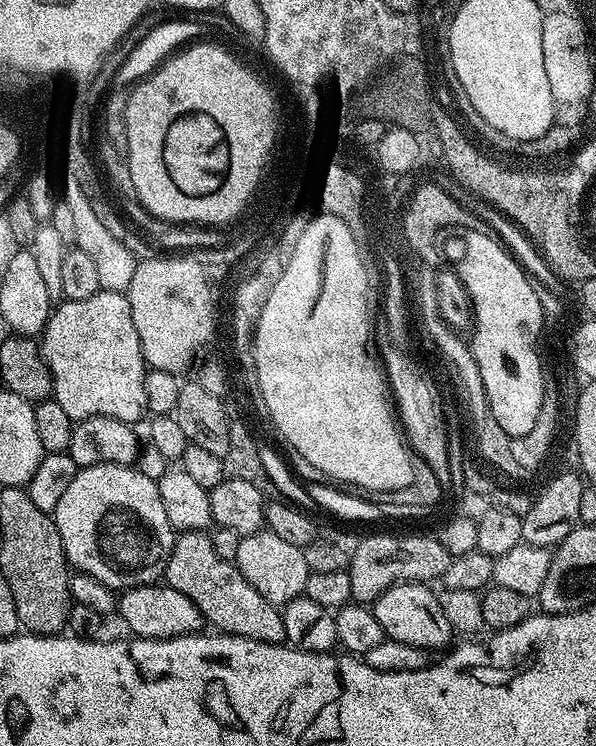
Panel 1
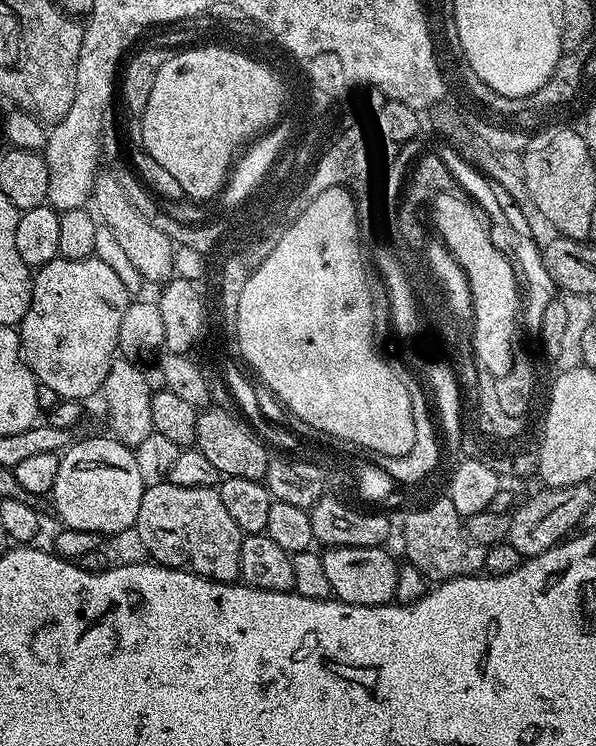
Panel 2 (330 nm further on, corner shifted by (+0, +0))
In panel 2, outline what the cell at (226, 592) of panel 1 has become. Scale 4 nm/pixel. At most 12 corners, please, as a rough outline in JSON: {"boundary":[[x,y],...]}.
{"boundary":[[149,484],[135,530],[163,568],[240,580],[216,488]]}

